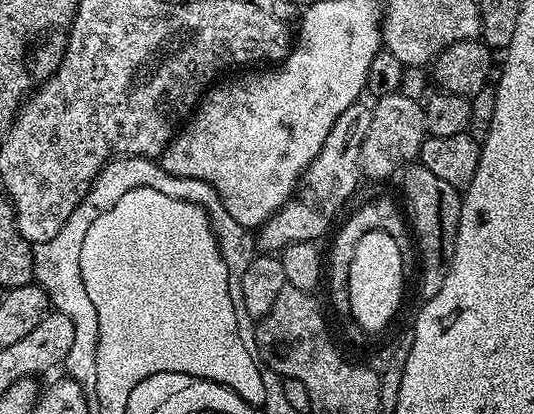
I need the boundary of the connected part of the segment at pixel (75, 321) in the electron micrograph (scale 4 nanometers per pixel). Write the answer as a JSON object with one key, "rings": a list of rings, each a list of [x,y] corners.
{"rings":[[[48,239],[33,245],[33,252],[35,260],[43,267],[42,273],[35,274],[35,284],[47,294],[49,304],[57,312],[67,315],[74,327],[65,368],[76,361],[76,369],[84,369],[84,365],[88,365],[88,357],[92,357],[92,341],[96,341],[96,317],[92,317],[92,305],[88,305],[88,297],[84,297],[84,290],[80,289],[80,274],[76,273],[76,253],[82,255],[82,245],[52,245],[52,239]]]}

